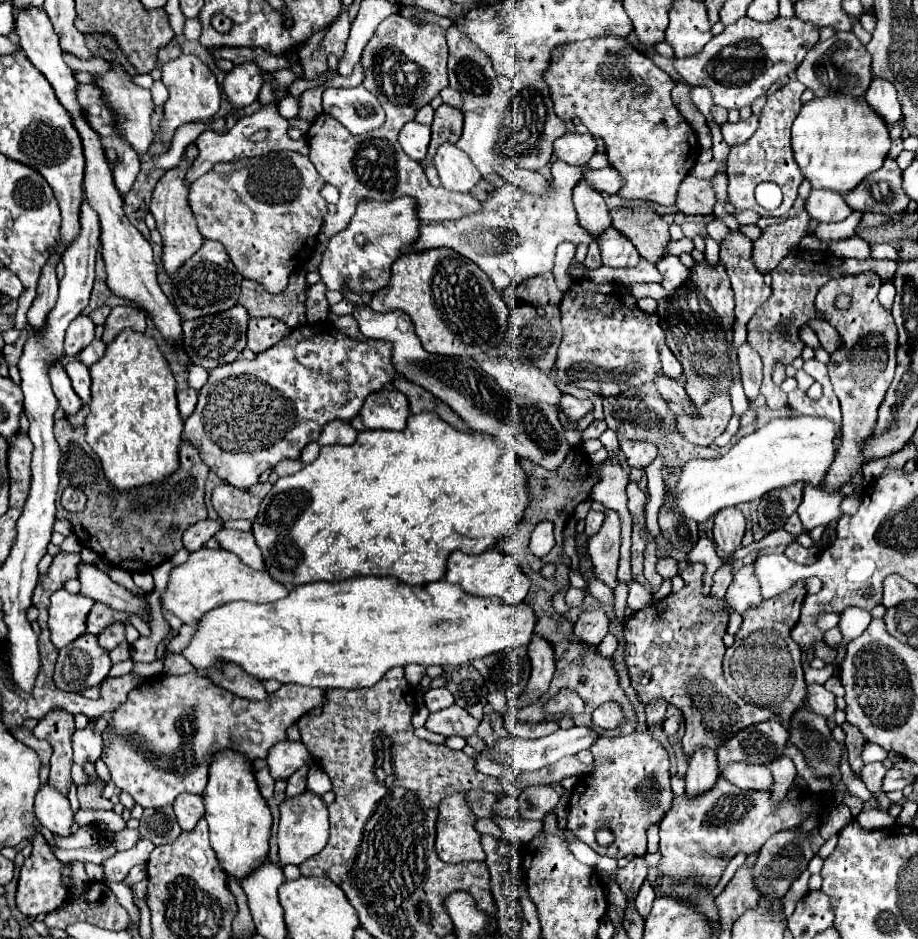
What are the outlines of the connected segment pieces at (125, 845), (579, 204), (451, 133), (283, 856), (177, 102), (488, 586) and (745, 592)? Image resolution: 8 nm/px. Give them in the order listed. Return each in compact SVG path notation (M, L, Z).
M125 828L114 834L113 844L117 846L117 850L129 850L129 848L133 848L139 840L141 840L141 836L137 829Z
M581 180L573 188L573 202L575 202L577 216L581 220L581 226L585 230L599 236L605 228L609 228L609 208L605 206L601 192L597 192L585 180Z
M441 104L437 110L435 110L435 120L431 124L431 144L429 144L429 156L425 162L421 164L431 164L431 156L433 152L443 144L443 142L457 142L463 134L463 112L453 108L453 106L447 106L447 104Z
M303 792L301 796L289 796L279 804L279 862L287 864L301 864L303 860L319 854L329 838L329 818L327 818L327 804L321 796L313 792Z
M181 54L179 58L163 64L163 78L161 80L169 90L169 98L163 106L163 120L157 128L157 134L159 134L163 148L169 150L177 128L181 128L183 124L189 124L189 122L209 120L217 114L219 102L221 102L221 86L215 78L215 74L211 72L211 68L207 64L203 64L199 60L199 56L195 56L195 54Z
M459 550L453 552L447 562L445 580L451 584L459 584L471 596L501 598L503 602L507 602L511 606L521 604L527 596L529 586L531 586L529 578L523 574L523 570L517 566L517 562L509 554L501 554L497 550L487 550L481 556L467 556Z
M753 564L743 566L737 576L733 576L733 582L727 590L725 602L737 612L737 614L745 614L749 608L759 606L763 602L761 592L759 592L759 582L753 576Z

